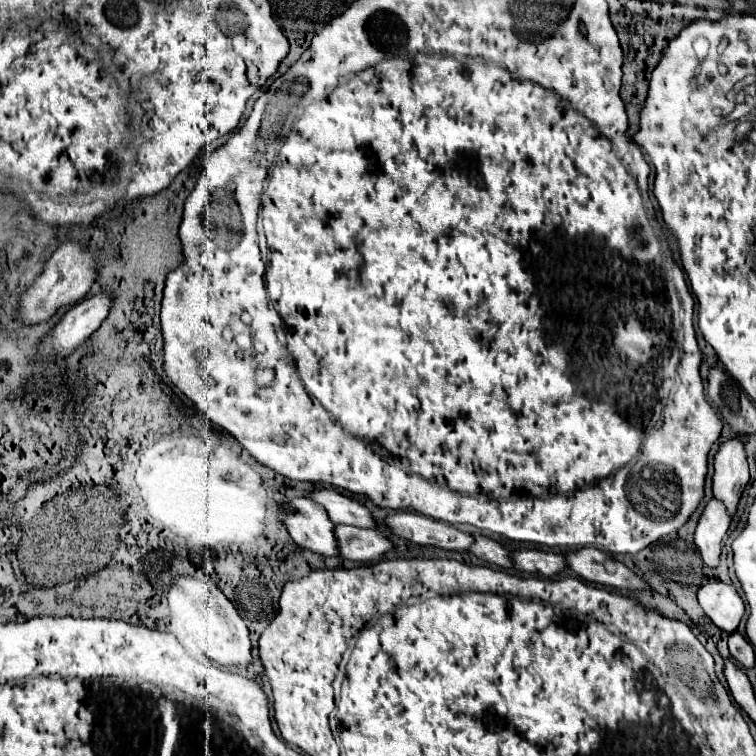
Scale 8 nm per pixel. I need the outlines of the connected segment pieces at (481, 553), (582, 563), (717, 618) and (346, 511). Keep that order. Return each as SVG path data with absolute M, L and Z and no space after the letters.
M474 535L474 543L470 547L470 553L474 553L478 559L488 561L488 563L496 563L500 567L512 567L510 563L510 551L504 549L500 543L492 541L490 537L484 535Z
M586 547L580 551L564 553L566 567L572 569L580 579L598 583L604 587L628 587L628 589L648 589L648 585L630 569L626 569L620 561L612 559L608 553L602 553L594 547Z
M720 581L706 583L698 591L698 601L718 629L726 633L734 633L738 629L744 615L744 601L732 585L724 585Z
M316 487L306 497L318 503L326 511L326 515L330 515L330 521L336 525L342 523L342 525L354 525L354 527L376 527L370 511L364 505L348 497L342 497L334 489Z

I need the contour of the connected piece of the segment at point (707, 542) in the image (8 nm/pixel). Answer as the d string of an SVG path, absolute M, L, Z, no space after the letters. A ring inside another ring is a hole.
M710 499L698 519L698 527L694 533L694 543L700 549L702 561L708 567L716 567L720 559L720 541L730 527L732 515L726 511L720 499Z

